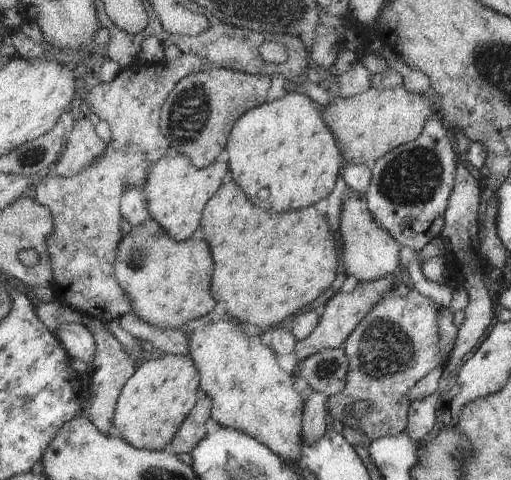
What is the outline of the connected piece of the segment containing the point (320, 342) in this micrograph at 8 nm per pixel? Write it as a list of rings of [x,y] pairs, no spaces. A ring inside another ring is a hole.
[[[402,267],[398,268],[393,276],[384,277],[372,282],[358,282],[352,292],[338,292],[334,294],[319,311],[320,320],[317,322],[313,332],[304,338],[304,340],[297,341],[297,362],[302,362],[304,358],[308,358],[308,356],[312,356],[316,352],[342,347],[348,336],[364,320],[364,316],[372,310],[372,307],[378,304],[388,292],[395,291],[401,278],[402,269]]]

